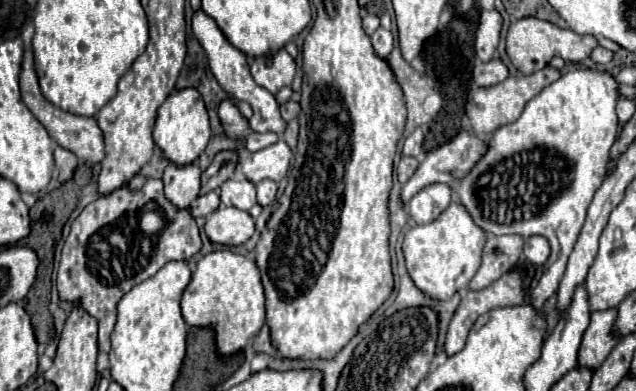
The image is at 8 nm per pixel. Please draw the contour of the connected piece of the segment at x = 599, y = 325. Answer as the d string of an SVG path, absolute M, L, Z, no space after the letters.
M610 307L606 311L594 311L588 329L584 331L578 365L598 369L614 345L620 341L618 335L612 331L618 317L618 309Z

